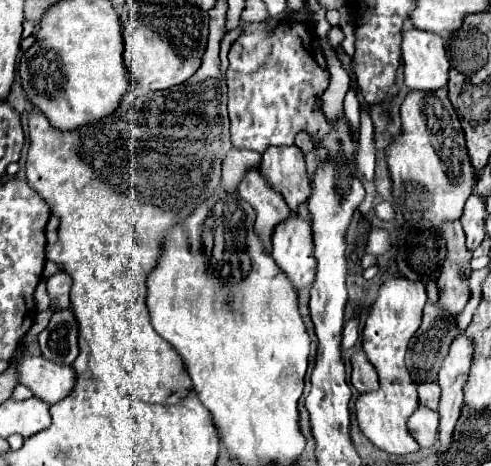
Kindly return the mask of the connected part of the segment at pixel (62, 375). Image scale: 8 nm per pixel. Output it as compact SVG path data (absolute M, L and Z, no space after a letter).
M33 355L19 365L19 383L27 385L35 397L47 403L59 403L75 387L73 367L49 363L43 355Z

